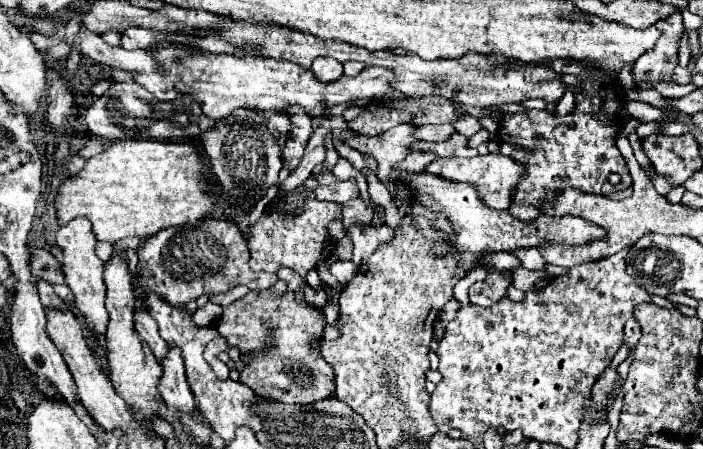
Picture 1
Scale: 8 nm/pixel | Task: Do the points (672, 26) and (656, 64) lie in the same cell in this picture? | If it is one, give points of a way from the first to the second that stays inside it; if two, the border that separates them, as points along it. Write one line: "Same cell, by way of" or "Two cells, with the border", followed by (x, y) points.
Same cell, by way of (664, 44)

